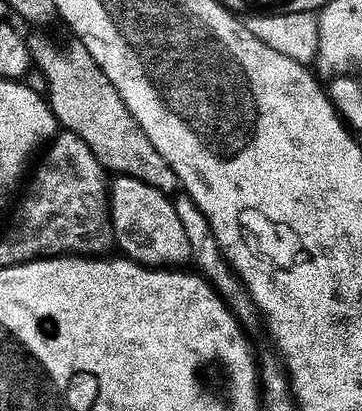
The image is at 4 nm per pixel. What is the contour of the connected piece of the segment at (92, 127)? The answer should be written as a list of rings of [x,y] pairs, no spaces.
[[[28,34],[26,39],[35,69],[40,69],[48,81],[46,101],[57,123],[86,140],[90,152],[94,152],[105,171],[134,176],[165,192],[175,191],[178,183],[174,168],[170,168],[170,164],[162,160],[158,148],[150,144],[138,120],[134,120],[130,108],[126,108],[122,96],[118,96],[114,84],[106,80],[102,68],[98,68],[82,43],[72,40],[69,46],[59,46],[44,34]]]

